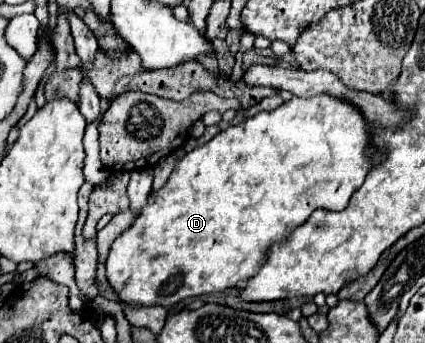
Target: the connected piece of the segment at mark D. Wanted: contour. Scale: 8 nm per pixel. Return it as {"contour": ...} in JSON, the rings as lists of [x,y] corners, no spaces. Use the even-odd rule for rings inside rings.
{"contour":[[[293,96],[289,102],[285,102],[283,106],[279,106],[273,112],[259,112],[253,118],[247,118],[245,122],[241,122],[237,126],[229,126],[227,130],[213,136],[207,144],[197,146],[191,152],[187,152],[175,164],[165,186],[149,196],[147,204],[143,206],[141,214],[135,218],[131,228],[127,228],[113,242],[109,256],[107,256],[107,262],[105,262],[105,276],[107,276],[109,286],[119,296],[121,302],[125,302],[133,308],[141,308],[141,306],[173,308],[185,298],[195,298],[195,296],[213,294],[213,292],[221,292],[227,288],[243,286],[247,282],[247,278],[251,278],[255,274],[255,270],[259,270],[259,266],[263,264],[265,252],[271,246],[271,242],[287,238],[287,234],[293,230],[293,226],[301,226],[317,208],[343,210],[349,204],[351,194],[363,184],[367,170],[371,168],[371,162],[373,162],[371,158],[365,156],[367,144],[369,144],[369,130],[367,130],[365,118],[359,118],[359,114],[355,114],[355,110],[351,110],[351,106],[343,106],[343,102],[335,102],[335,98],[299,98],[299,96]]]}

